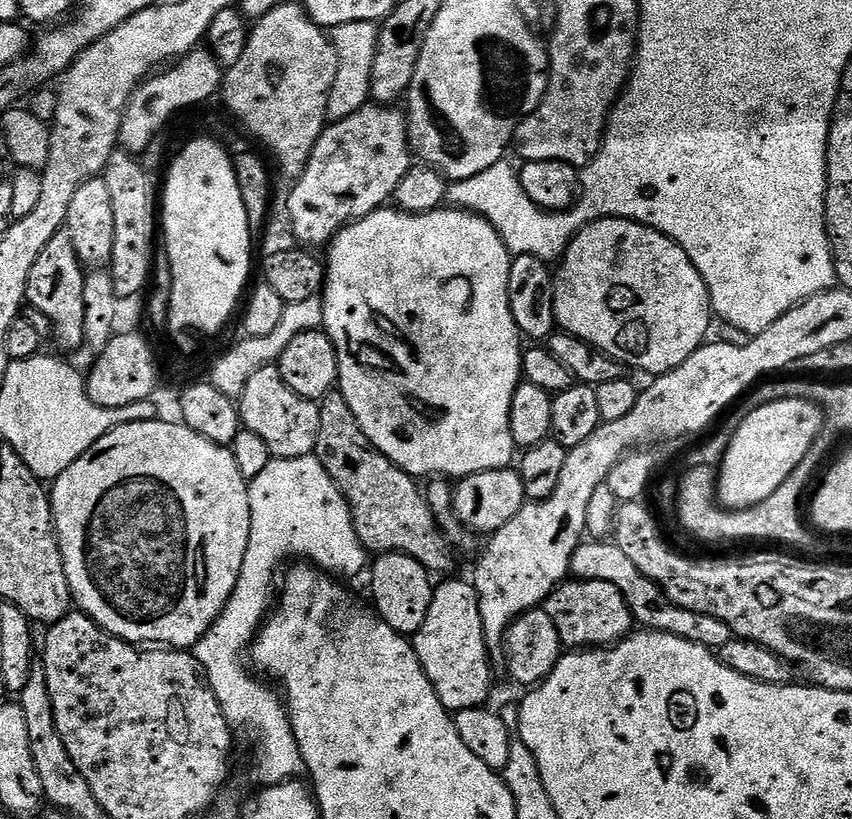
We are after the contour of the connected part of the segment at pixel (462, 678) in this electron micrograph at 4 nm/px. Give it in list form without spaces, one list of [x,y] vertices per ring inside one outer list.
[[[444,578],[444,580],[435,585],[432,589],[432,601],[430,602],[430,610],[426,610],[426,622],[422,622],[422,626],[416,632],[416,635],[411,637],[410,643],[413,650],[418,654],[418,662],[422,662],[422,670],[426,670],[426,678],[430,678],[430,686],[434,686],[434,694],[438,694],[438,702],[442,702],[442,706],[448,709],[449,713],[455,714],[462,710],[470,710],[478,708],[489,703],[488,695],[492,692],[492,667],[493,661],[488,655],[488,647],[486,646],[486,638],[482,630],[482,610],[478,602],[478,594],[476,593],[475,583],[464,580],[448,580],[452,578]]]

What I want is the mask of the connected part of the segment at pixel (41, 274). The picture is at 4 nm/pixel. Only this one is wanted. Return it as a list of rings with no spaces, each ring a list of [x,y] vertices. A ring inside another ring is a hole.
[[[62,230],[54,234],[50,242],[46,242],[46,250],[38,254],[38,262],[34,262],[34,270],[30,270],[28,279],[27,303],[50,318],[54,343],[56,342],[58,347],[65,348],[68,352],[85,347],[86,306],[82,302],[85,275],[85,269],[74,250],[74,242],[70,234],[67,230]]]

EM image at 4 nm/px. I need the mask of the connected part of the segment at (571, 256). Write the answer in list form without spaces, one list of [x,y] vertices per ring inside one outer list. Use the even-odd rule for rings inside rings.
[[[613,216],[595,220],[569,242],[558,267],[552,285],[557,325],[614,357],[625,369],[637,368],[640,372],[652,372],[653,377],[663,376],[682,366],[709,339],[708,327],[714,321],[714,313],[706,282],[686,250],[658,230]]]

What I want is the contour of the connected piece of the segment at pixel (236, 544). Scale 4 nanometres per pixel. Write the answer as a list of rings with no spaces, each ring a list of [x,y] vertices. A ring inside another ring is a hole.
[[[163,418],[150,422],[123,424],[110,430],[74,466],[65,472],[51,485],[52,523],[57,540],[60,541],[60,553],[64,563],[64,573],[72,591],[75,607],[85,612],[100,628],[122,638],[131,644],[141,646],[167,646],[177,650],[195,649],[196,643],[210,630],[212,623],[222,614],[226,602],[234,594],[242,562],[246,558],[246,546],[250,542],[250,498],[248,497],[249,481],[242,478],[238,462],[234,462],[231,447],[215,444],[202,434],[190,430],[184,423],[167,424]]]

